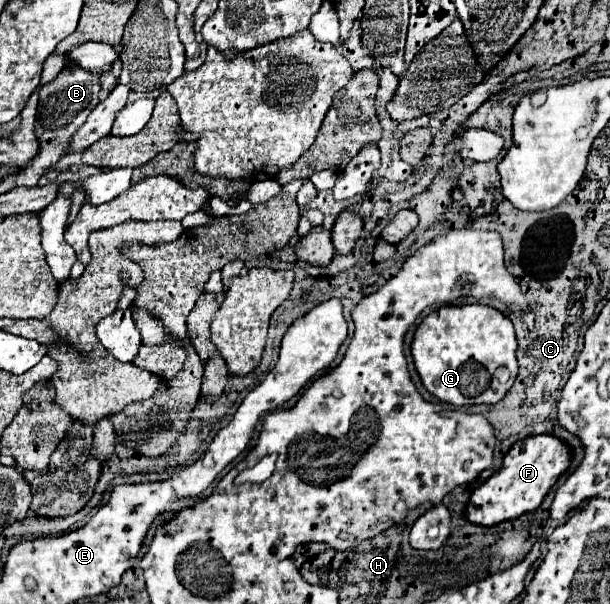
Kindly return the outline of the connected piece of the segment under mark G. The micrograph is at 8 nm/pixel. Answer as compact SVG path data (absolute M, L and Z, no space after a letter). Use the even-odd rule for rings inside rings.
M443 305L419 323L411 343L411 355L423 387L453 405L491 405L501 401L517 377L515 351L513 323L501 311L487 305ZM499 367L509 369L507 383L495 377Z

